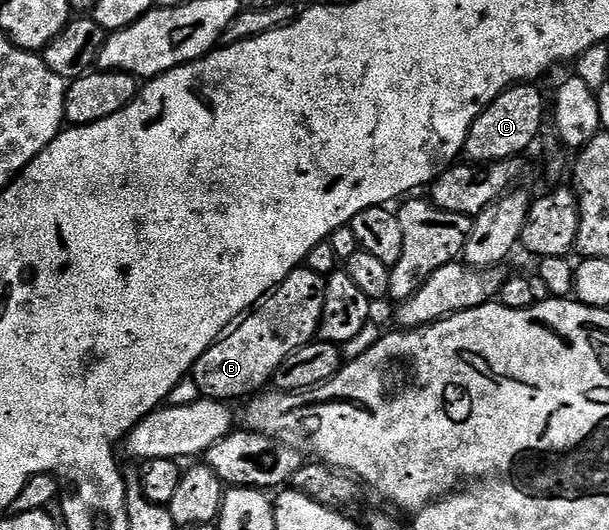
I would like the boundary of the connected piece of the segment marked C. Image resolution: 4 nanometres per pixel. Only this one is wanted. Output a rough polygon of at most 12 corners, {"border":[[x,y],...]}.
{"border":[[533,84],[504,90],[473,122],[470,163],[524,155],[547,122]]}

